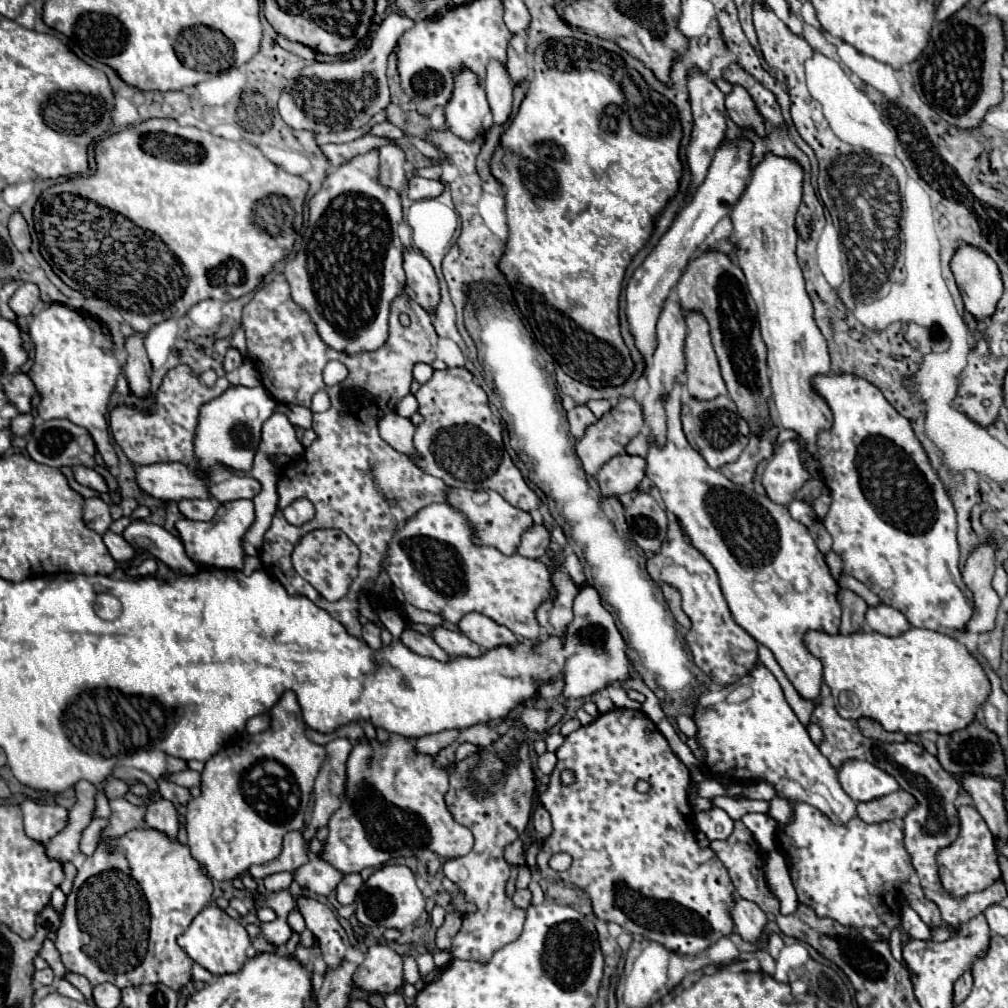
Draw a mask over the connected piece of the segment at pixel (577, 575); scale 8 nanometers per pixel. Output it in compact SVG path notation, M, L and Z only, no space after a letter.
M571 553L571 555L567 555L565 557L565 569L567 569L567 573L571 575L571 579L575 581L575 585L583 585L585 583L585 573L583 573L583 565L581 565L581 561L577 559L577 555L575 553Z

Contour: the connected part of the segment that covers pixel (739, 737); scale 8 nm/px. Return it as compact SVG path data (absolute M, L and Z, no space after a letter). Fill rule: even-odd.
M759 663L751 675L745 675L731 687L703 693L697 703L695 723L699 727L697 741L707 751L707 763L713 767L713 773L725 775L733 783L753 777L769 781L775 785L779 797L793 803L809 803L823 811L835 825L845 825L857 815L857 803L843 791L837 769L809 739L807 729L787 705L777 679L765 665ZM739 685L749 685L753 695L735 705L727 703L727 695Z

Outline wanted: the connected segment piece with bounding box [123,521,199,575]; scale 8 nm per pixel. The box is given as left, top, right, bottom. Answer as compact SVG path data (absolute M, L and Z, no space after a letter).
M131 521L131 525L123 531L123 537L135 549L143 549L151 553L153 557L161 559L169 569L173 569L179 575L199 573L199 567L187 557L183 543L159 525L145 523L145 521Z

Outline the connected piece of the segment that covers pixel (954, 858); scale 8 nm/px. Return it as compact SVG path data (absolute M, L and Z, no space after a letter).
M961 805L959 807L959 819L961 819L959 837L939 853L939 877L941 877L941 883L943 883L945 891L955 895L955 897L963 897L967 893L983 891L995 879L999 879L995 837L991 835L987 823L975 811L973 805Z

